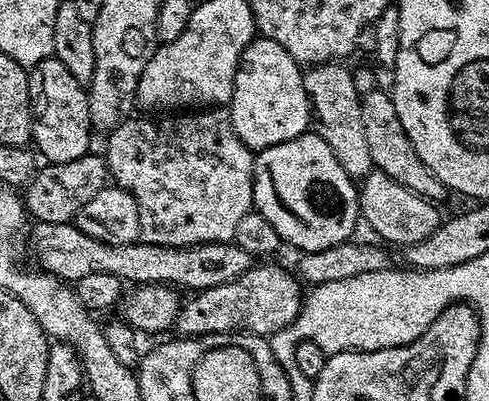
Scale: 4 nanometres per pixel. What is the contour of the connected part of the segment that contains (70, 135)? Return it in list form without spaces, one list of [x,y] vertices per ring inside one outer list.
[[[49,57],[40,63],[36,63],[29,70],[28,76],[30,79],[30,114],[34,120],[32,123],[32,131],[34,132],[32,141],[36,146],[37,152],[41,156],[43,153],[47,162],[56,165],[63,165],[72,159],[80,159],[85,153],[91,152],[90,98],[83,82],[72,79],[72,74],[69,73],[68,67],[64,67],[64,63],[60,63],[55,57]]]

